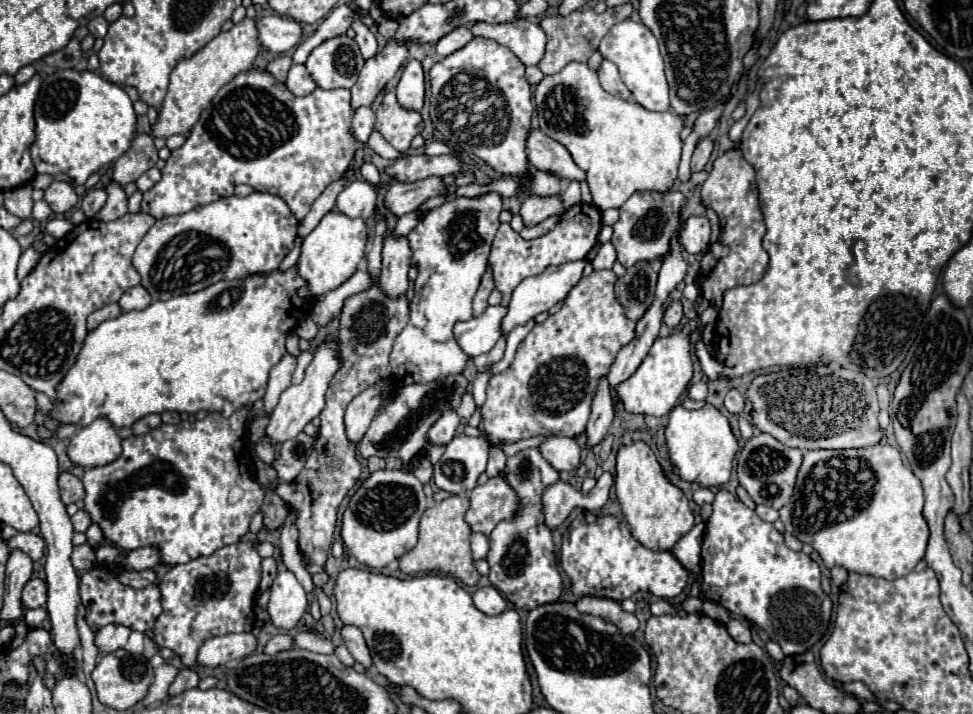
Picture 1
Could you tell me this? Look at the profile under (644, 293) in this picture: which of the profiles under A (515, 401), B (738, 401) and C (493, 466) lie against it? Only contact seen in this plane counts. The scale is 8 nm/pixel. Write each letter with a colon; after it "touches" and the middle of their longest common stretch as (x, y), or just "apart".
A: touches (621, 304)
B: apart
C: apart

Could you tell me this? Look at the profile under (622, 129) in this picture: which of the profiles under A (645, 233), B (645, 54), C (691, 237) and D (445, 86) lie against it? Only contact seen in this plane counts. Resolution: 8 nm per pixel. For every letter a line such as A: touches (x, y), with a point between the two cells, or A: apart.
A: touches (642, 190)
B: touches (647, 108)
C: apart
D: touches (533, 103)

